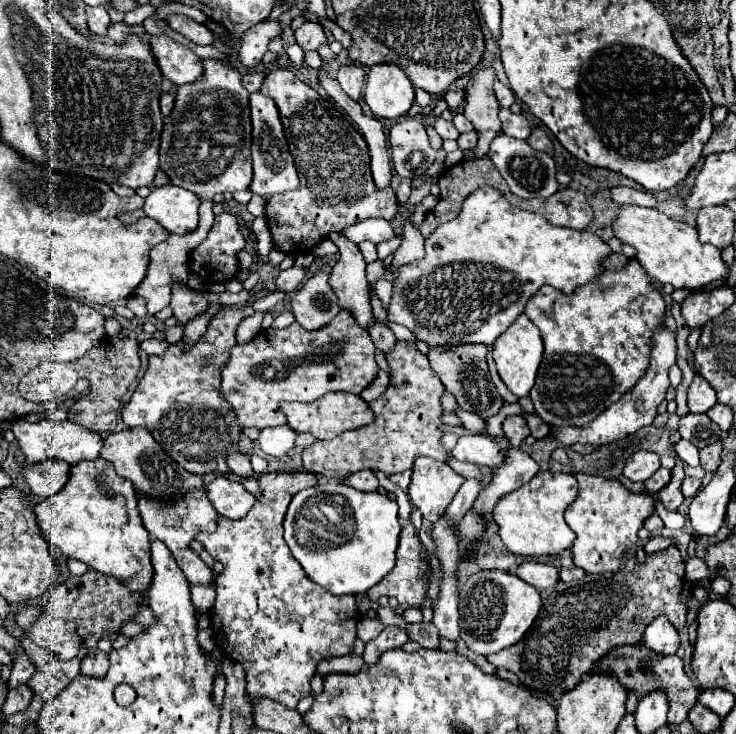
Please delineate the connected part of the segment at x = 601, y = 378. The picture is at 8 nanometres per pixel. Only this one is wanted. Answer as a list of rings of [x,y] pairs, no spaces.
[[[630,260],[630,266],[626,266],[626,270],[620,270],[620,272],[608,272],[606,270],[606,274],[602,274],[602,278],[598,278],[598,282],[590,282],[590,286],[582,286],[582,290],[576,290],[572,296],[566,296],[560,290],[554,290],[550,286],[542,286],[542,290],[538,290],[538,294],[534,294],[530,298],[530,302],[526,304],[526,310],[524,310],[524,314],[540,328],[542,338],[544,338],[542,364],[538,368],[536,384],[530,390],[530,398],[534,402],[536,414],[550,426],[586,426],[598,414],[602,414],[602,410],[606,410],[610,404],[618,402],[618,398],[622,398],[622,394],[632,390],[634,382],[638,382],[638,378],[642,378],[642,374],[646,374],[646,362],[650,360],[650,330],[654,326],[658,326],[658,322],[664,322],[664,310],[666,310],[664,298],[660,296],[658,290],[652,288],[650,278],[646,276],[646,272],[644,272],[644,268],[640,266],[638,260]]]

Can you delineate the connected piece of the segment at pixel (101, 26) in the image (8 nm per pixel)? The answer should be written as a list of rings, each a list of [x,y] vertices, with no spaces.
[[[90,8],[88,10],[88,28],[94,36],[98,38],[104,38],[106,32],[108,32],[108,26],[110,26],[110,16],[106,12],[106,8]]]

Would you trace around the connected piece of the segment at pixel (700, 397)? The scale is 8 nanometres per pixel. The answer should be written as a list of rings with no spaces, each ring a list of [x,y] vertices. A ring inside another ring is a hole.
[[[696,374],[690,388],[688,388],[688,408],[690,412],[708,412],[716,404],[716,392],[714,388]]]

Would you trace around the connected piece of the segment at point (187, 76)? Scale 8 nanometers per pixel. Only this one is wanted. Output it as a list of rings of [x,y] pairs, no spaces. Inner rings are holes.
[[[150,36],[148,44],[162,76],[174,84],[190,84],[202,76],[202,60],[188,46],[168,36]]]

